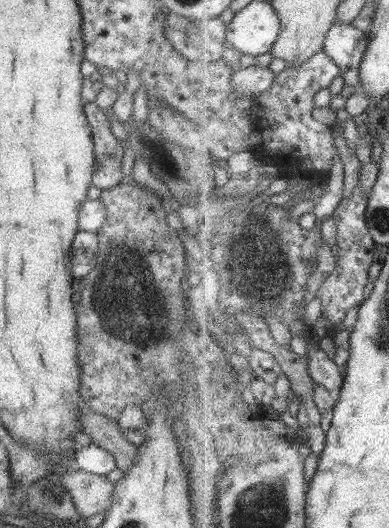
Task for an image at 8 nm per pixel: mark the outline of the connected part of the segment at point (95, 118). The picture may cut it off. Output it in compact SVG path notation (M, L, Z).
M93 101L83 104L93 141L94 172L91 185L100 190L117 185L124 175L120 170L122 147L110 131L110 124L103 111Z

